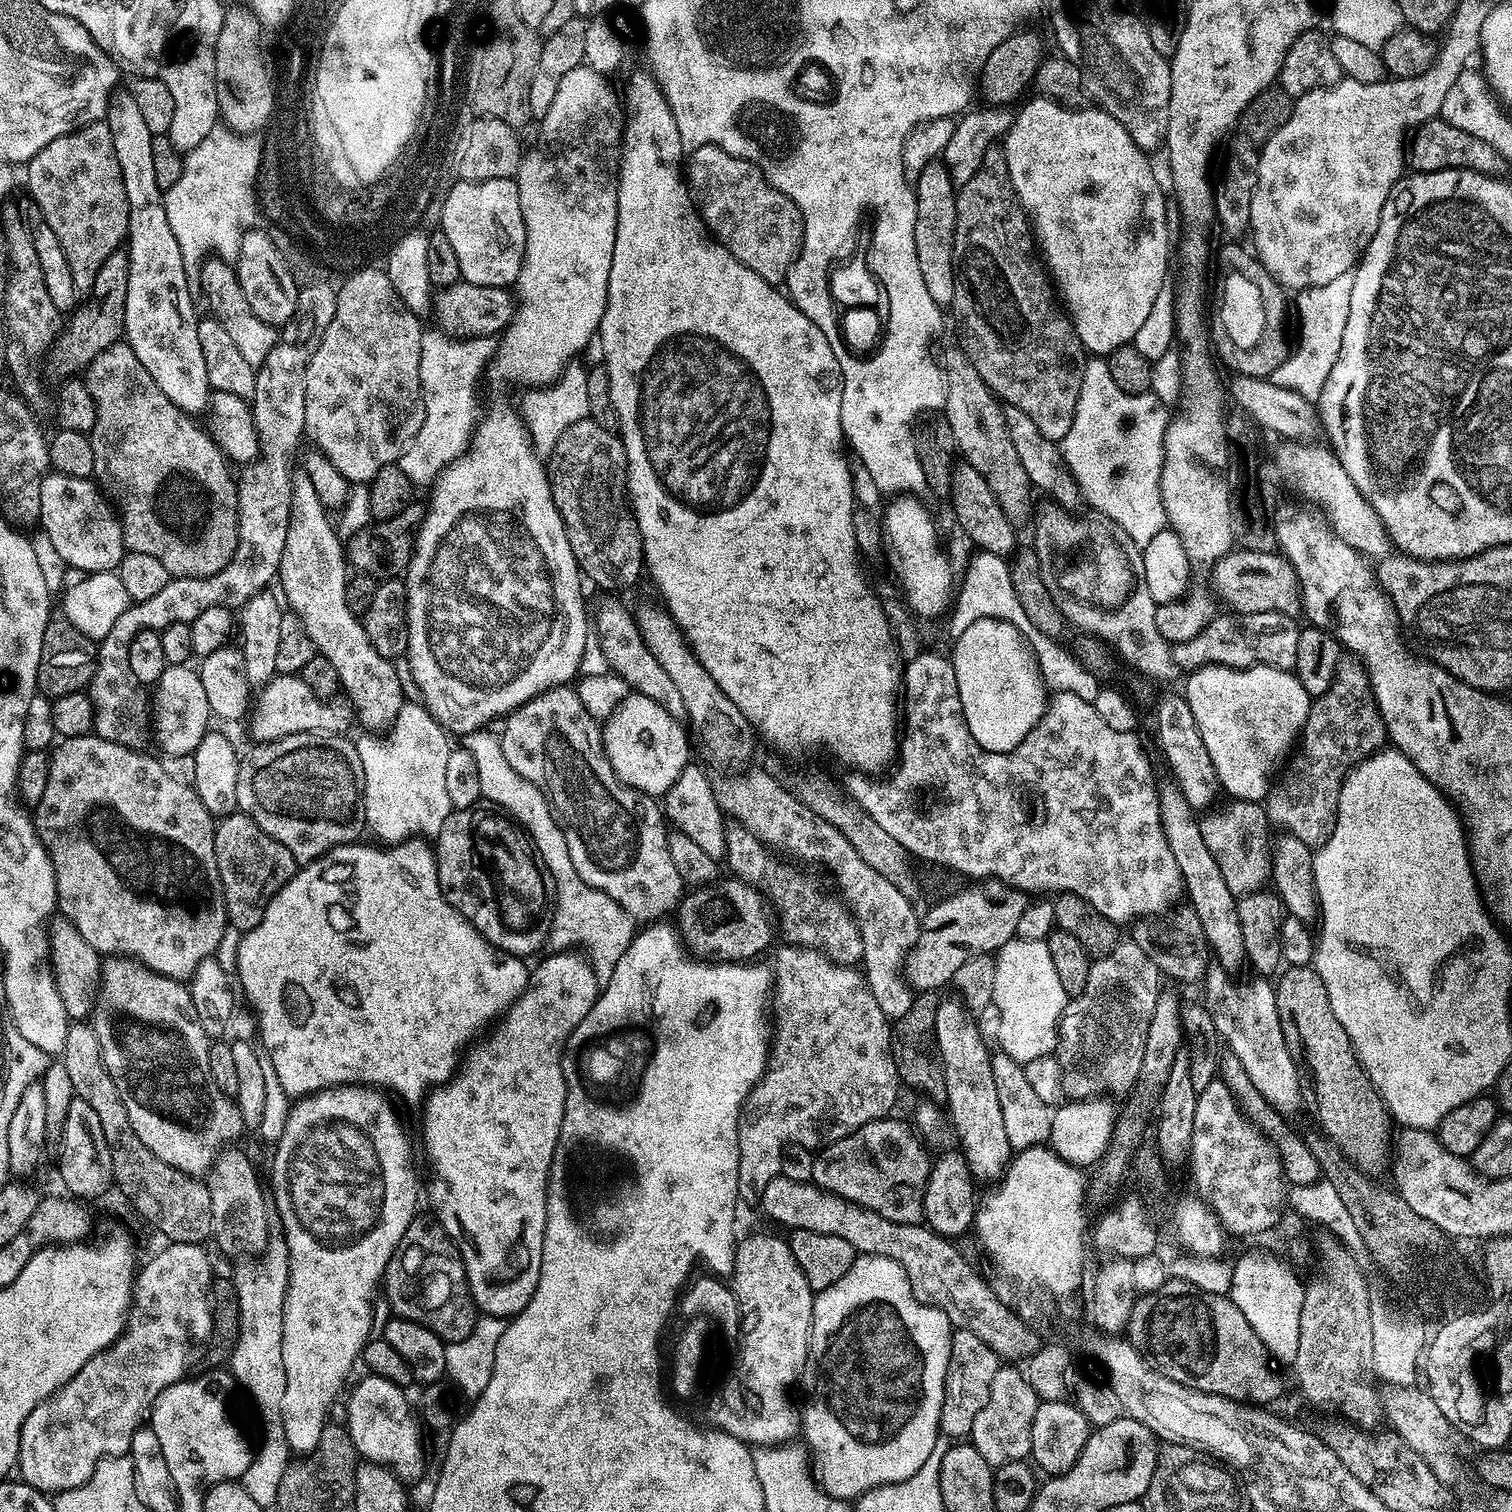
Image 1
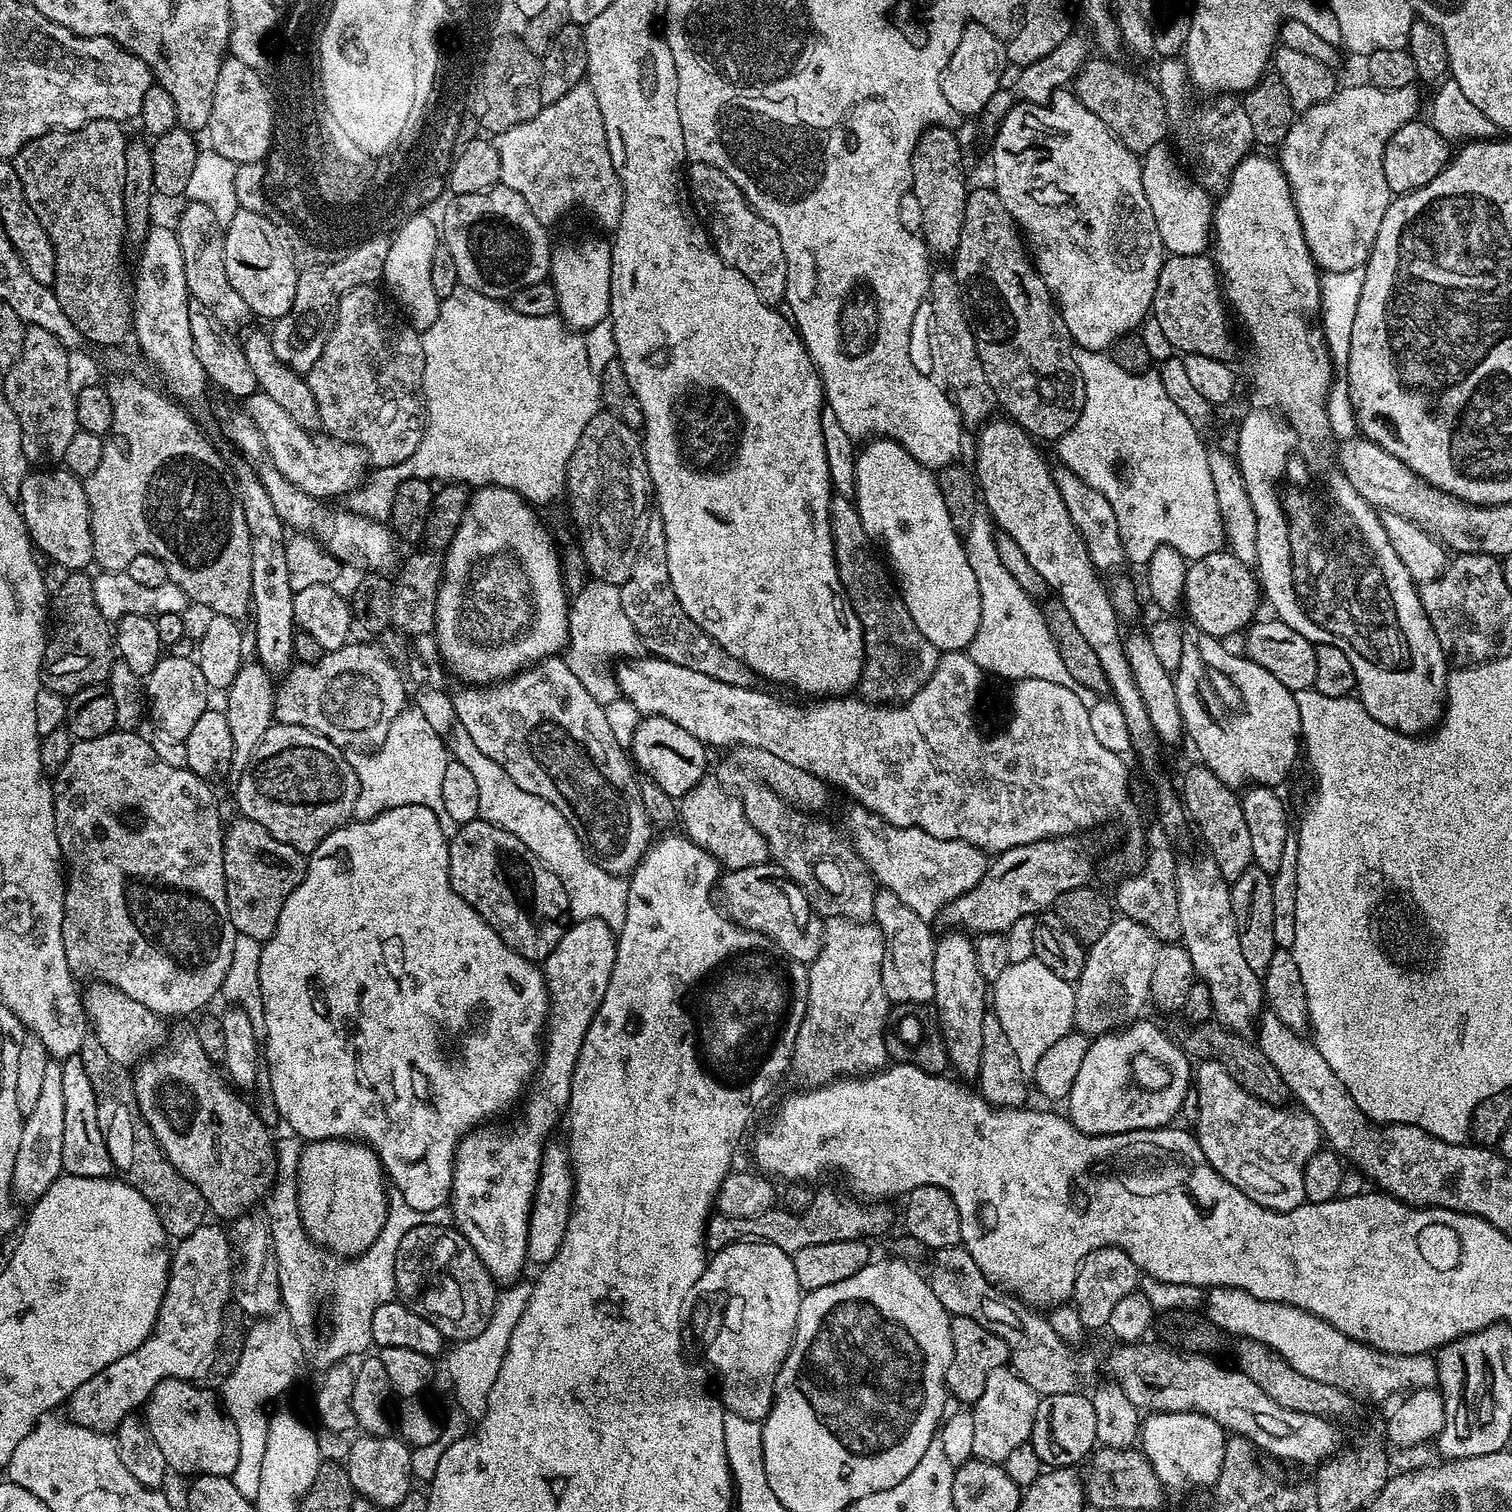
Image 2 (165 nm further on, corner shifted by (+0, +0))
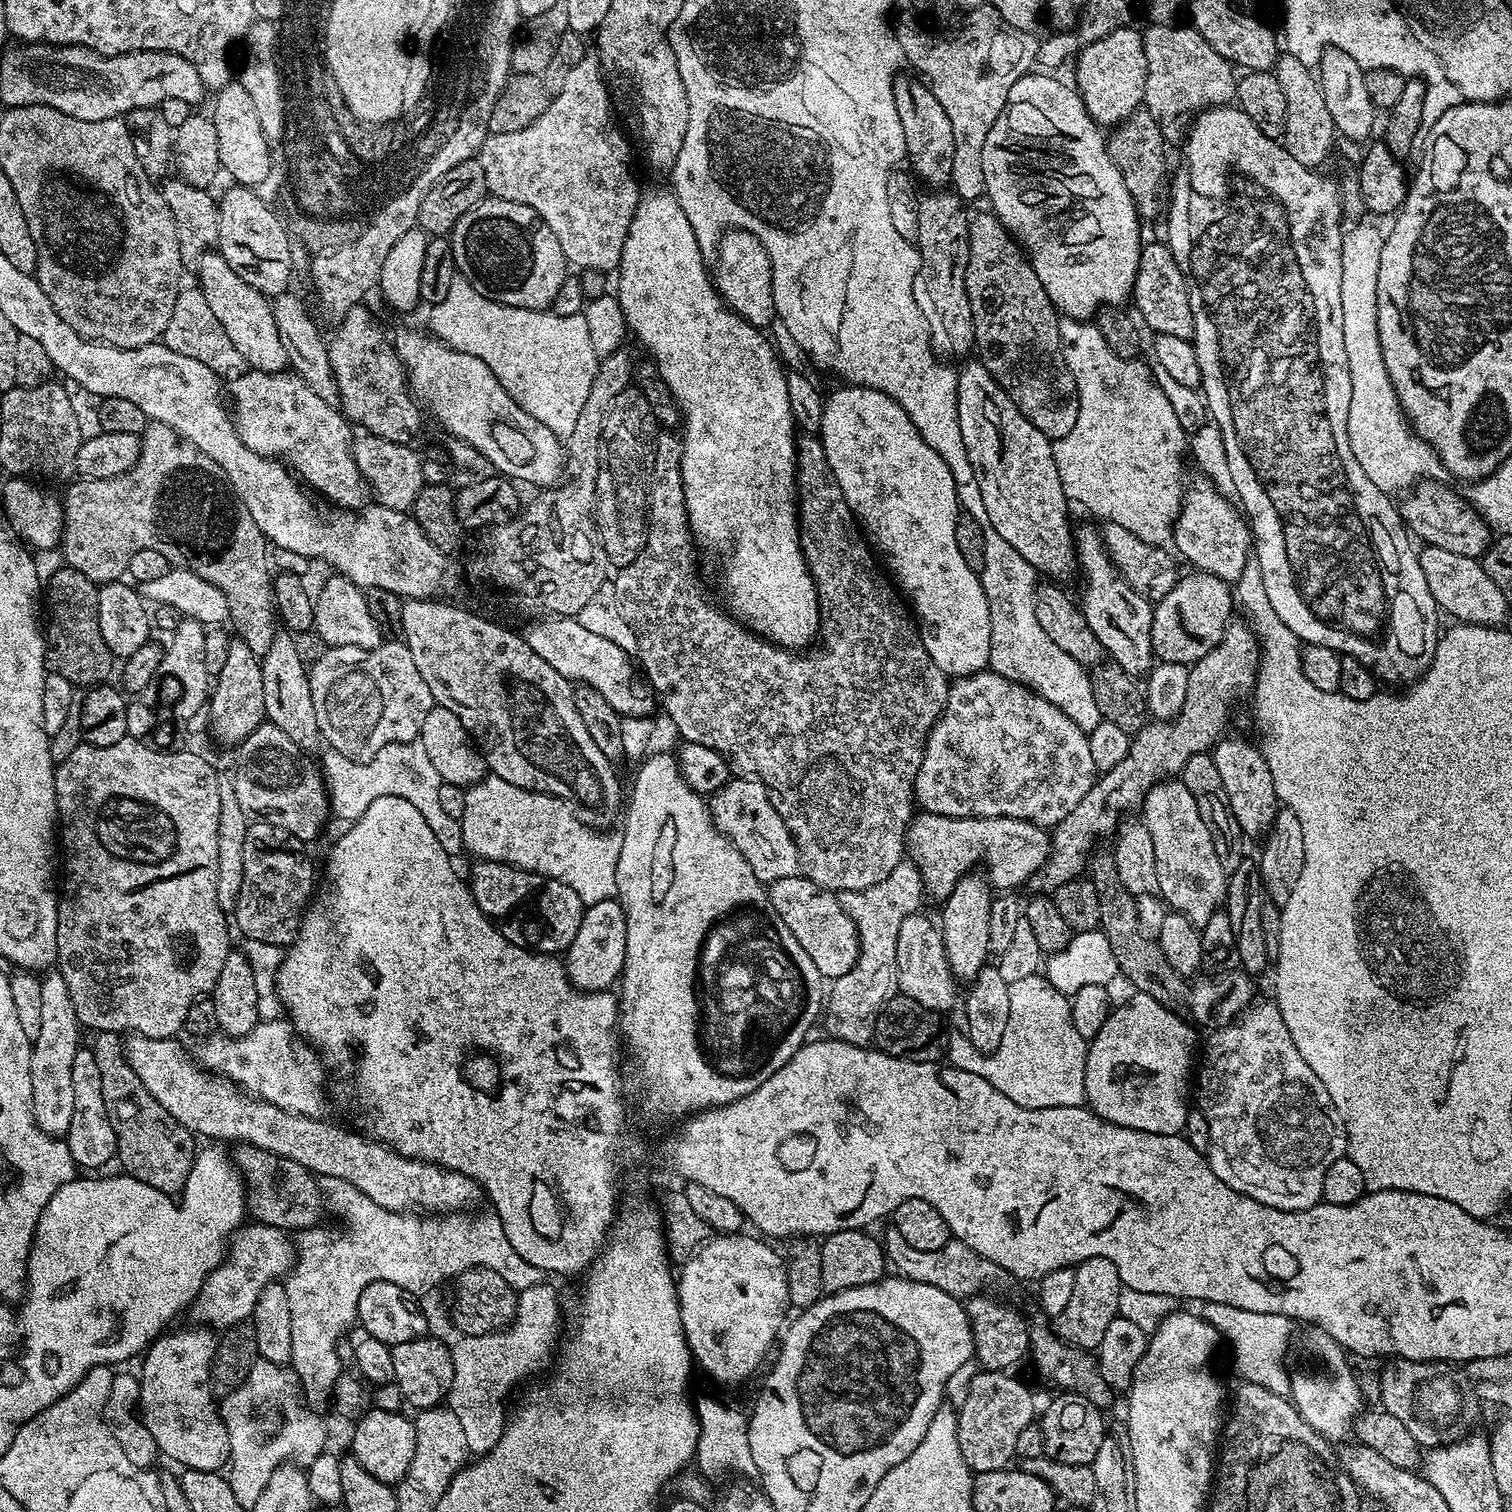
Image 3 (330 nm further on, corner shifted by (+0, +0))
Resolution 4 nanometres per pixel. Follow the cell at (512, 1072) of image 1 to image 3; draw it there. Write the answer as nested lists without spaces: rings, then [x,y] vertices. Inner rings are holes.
[[[613,898],[587,905],[582,926],[578,926],[574,942],[570,942],[567,952],[562,956],[562,963],[568,972],[570,982],[581,992],[607,992],[619,981],[625,962],[626,914],[619,899]]]

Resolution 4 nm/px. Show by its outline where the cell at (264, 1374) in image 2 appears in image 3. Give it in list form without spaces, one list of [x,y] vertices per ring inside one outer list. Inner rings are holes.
[[[257,1358],[254,1366],[250,1366],[250,1374],[246,1374],[246,1382],[242,1386],[231,1389],[228,1396],[218,1408],[218,1415],[228,1431],[230,1454],[226,1465],[226,1479],[230,1490],[234,1490],[234,1498],[242,1502],[246,1510],[252,1509],[254,1502],[258,1502],[258,1494],[270,1482],[270,1474],[278,1470],[283,1464],[295,1462],[297,1465],[306,1466],[314,1458],[318,1458],[326,1450],[324,1444],[328,1440],[328,1432],[320,1421],[321,1413],[308,1403],[304,1395],[304,1387],[295,1370],[290,1366],[275,1364],[269,1360]]]

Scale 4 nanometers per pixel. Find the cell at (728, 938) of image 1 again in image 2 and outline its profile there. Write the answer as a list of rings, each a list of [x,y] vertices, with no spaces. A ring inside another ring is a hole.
[[[775,862],[725,871],[718,880],[718,900],[733,924],[770,937],[791,960],[807,966],[818,956],[824,941],[821,917],[808,907],[806,894]]]

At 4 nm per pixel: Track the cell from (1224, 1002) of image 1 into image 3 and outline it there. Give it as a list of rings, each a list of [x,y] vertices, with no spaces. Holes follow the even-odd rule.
[[[1178,778],[1160,781],[1149,790],[1144,798],[1142,818],[1153,839],[1159,895],[1173,911],[1183,914],[1194,926],[1203,927],[1210,920],[1212,913],[1218,912],[1227,901],[1228,873],[1222,870],[1218,854],[1215,853],[1213,839],[1205,822],[1202,821],[1193,794]]]

